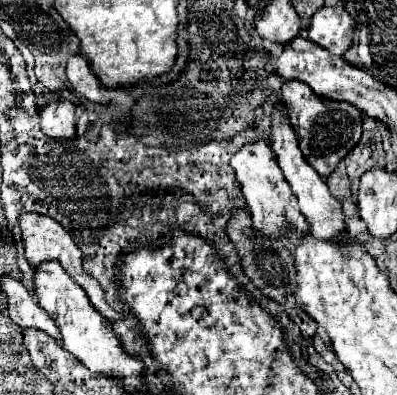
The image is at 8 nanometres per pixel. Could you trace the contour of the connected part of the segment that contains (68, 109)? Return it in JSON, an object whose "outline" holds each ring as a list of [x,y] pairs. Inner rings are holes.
{"outline":[[[64,98],[50,100],[40,110],[40,126],[42,132],[52,138],[72,138],[76,136],[76,108]]]}

